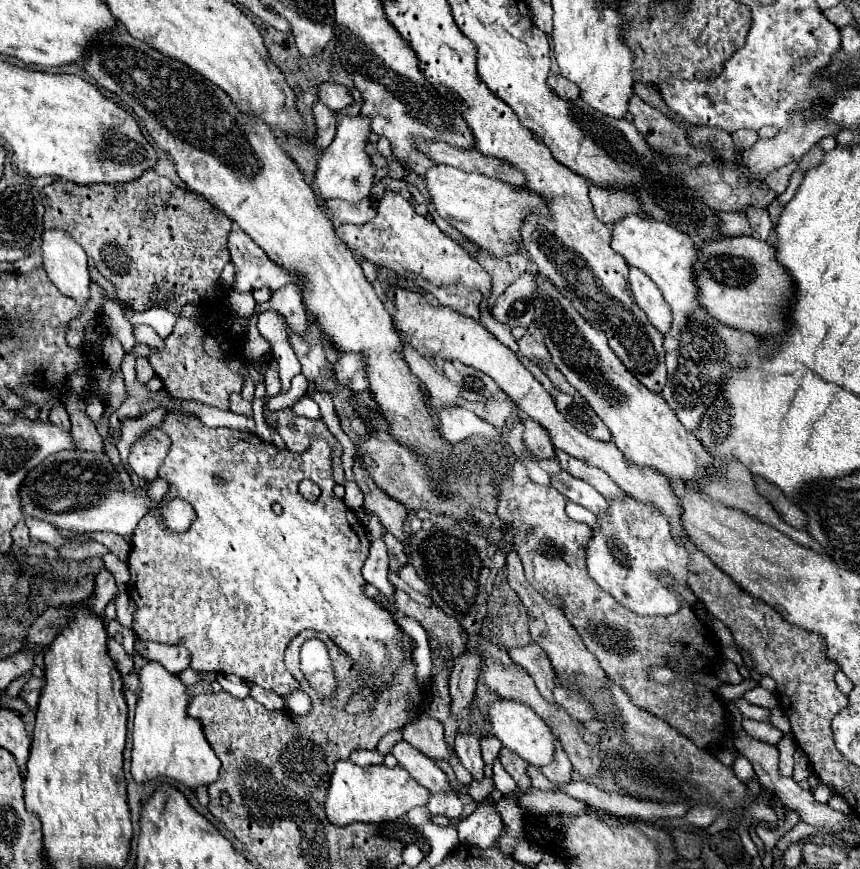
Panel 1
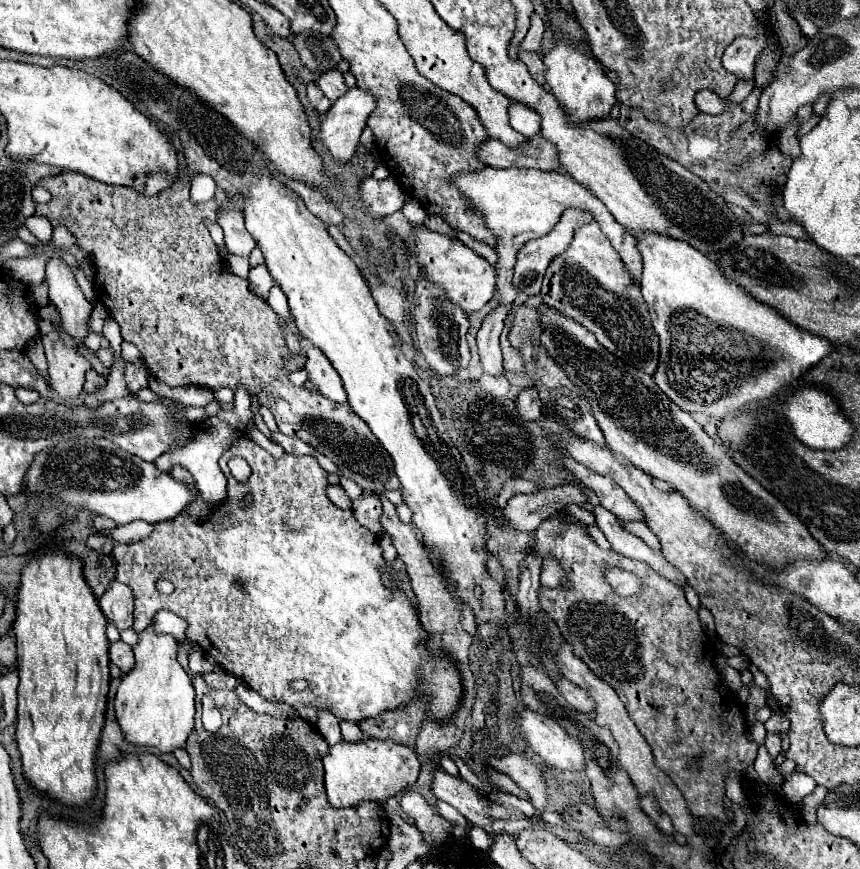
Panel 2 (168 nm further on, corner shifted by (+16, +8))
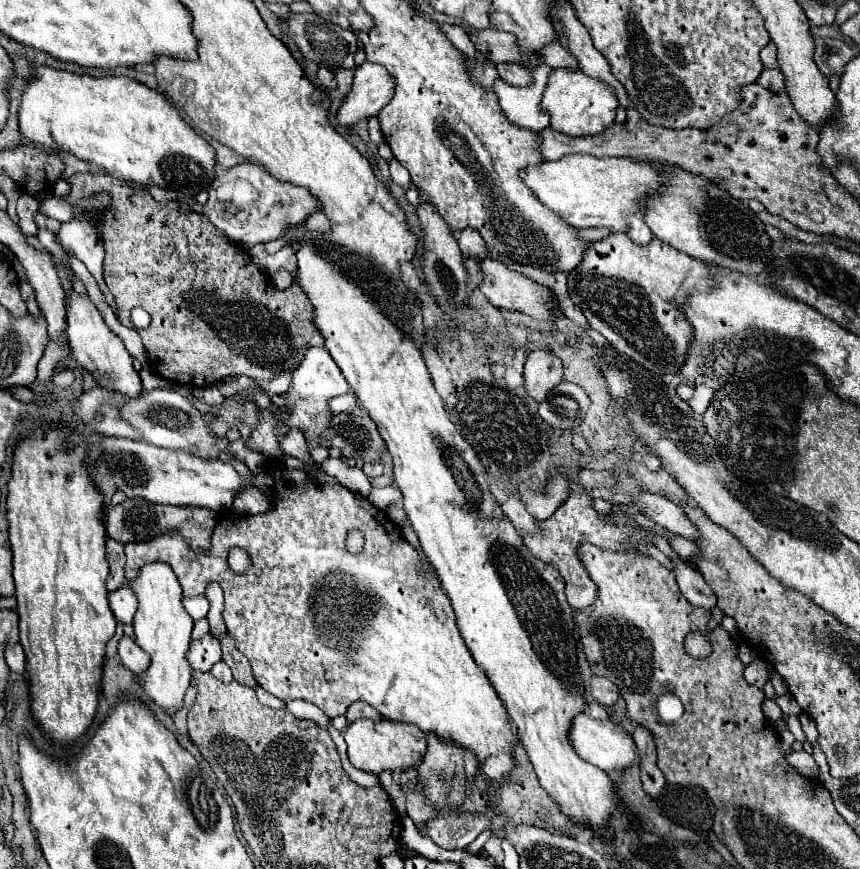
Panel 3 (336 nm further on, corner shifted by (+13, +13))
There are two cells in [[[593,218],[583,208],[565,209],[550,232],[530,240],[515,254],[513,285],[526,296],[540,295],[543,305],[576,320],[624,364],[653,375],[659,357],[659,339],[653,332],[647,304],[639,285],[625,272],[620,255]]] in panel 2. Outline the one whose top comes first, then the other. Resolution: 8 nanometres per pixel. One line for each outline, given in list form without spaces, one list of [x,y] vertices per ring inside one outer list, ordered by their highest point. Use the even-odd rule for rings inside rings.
[[[570,207],[565,209],[565,212],[560,216],[560,221],[554,225],[554,228],[547,232],[541,238],[530,240],[524,244],[523,248],[515,254],[517,259],[515,263],[515,276],[513,285],[517,287],[517,291],[524,293],[526,296],[538,296],[541,293],[541,286],[548,268],[549,262],[554,257],[559,256],[567,250],[569,244],[572,242],[574,229],[581,225],[589,224],[594,218],[594,215],[583,208]]]
[[[593,219],[575,228],[567,250],[547,265],[540,293],[543,305],[563,312],[587,328],[624,364],[653,375],[659,357],[659,339],[653,332],[647,304],[639,285],[625,272],[620,255],[602,233],[598,222]]]

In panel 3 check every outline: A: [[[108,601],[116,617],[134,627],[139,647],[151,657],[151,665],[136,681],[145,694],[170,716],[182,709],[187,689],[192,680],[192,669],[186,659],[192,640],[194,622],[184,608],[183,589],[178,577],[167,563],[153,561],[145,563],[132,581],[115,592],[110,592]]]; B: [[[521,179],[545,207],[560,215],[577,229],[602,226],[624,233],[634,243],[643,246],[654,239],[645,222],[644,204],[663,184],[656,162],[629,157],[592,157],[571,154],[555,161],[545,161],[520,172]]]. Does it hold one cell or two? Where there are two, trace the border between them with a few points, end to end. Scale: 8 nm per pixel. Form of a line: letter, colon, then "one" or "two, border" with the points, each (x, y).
A: two, border (127, 583), (131, 593), (136, 598), (136, 610), (132, 623)
B: one

